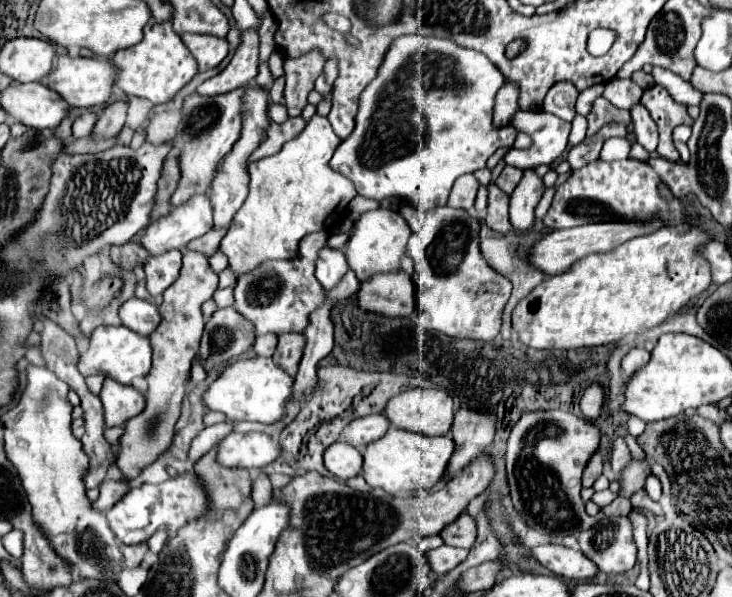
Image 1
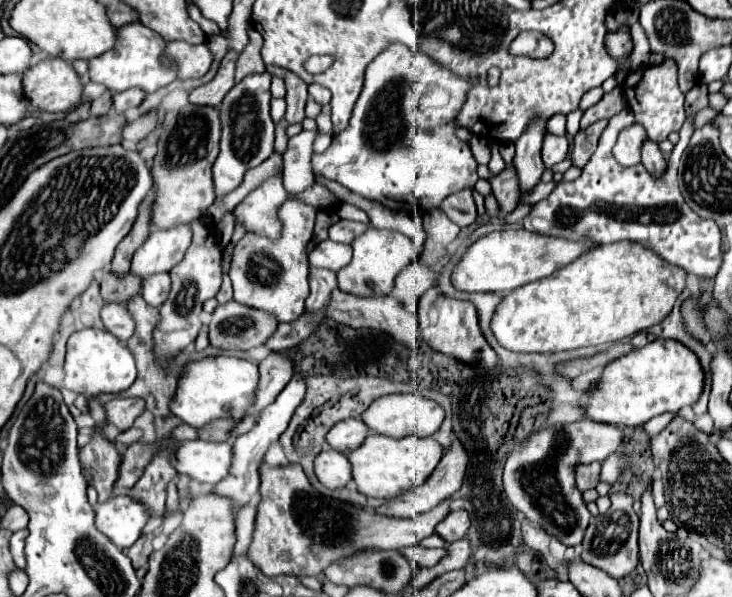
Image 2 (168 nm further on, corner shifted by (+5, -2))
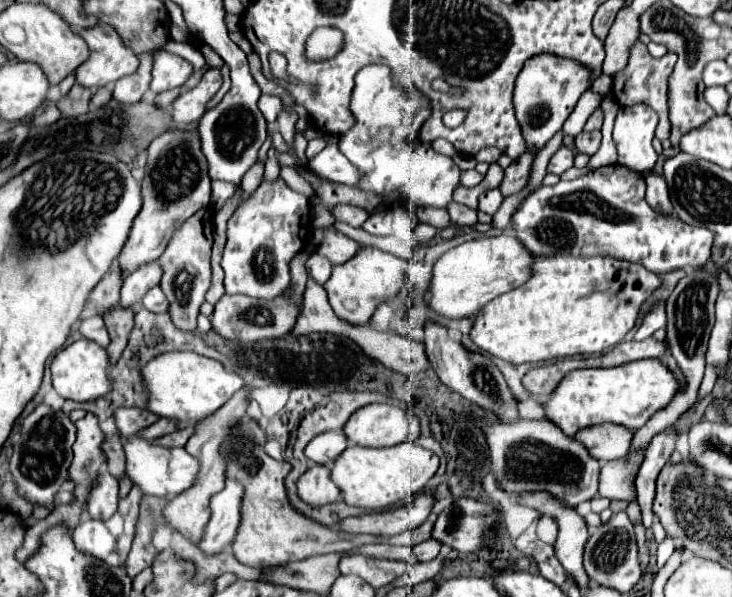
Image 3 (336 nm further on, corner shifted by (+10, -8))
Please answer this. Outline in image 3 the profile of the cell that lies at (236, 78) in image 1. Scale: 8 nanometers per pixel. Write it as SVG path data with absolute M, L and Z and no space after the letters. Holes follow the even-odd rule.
M218 67L208 69L204 73L202 81L194 89L182 93L172 103L172 107L174 107L174 121L178 125L190 125L194 121L200 121L202 115L206 113L206 103L216 95L220 85L222 85L220 69Z

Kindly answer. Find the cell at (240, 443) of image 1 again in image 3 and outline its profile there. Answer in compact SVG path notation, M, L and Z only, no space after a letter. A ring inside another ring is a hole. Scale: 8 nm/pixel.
M136 437L124 443L124 451L126 451L126 473L132 479L132 483L138 485L146 495L156 495L156 497L180 495L188 487L192 487L192 483L196 483L200 461L192 457L188 451L184 451L184 447L168 449Z

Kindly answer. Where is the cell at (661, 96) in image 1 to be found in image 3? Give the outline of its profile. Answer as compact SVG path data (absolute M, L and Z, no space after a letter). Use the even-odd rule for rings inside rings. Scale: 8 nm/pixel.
M640 41L632 47L630 51L630 59L628 59L628 65L624 71L616 73L612 79L612 97L618 101L620 107L632 107L636 103L644 103L648 107L652 107L652 111L658 113L660 121L658 121L658 127L656 127L656 139L664 141L670 137L670 111L668 111L668 79L672 75L672 69L674 69L674 63L676 63L676 55L674 53L666 53L666 57L660 57L660 59L654 59L646 45L642 45Z

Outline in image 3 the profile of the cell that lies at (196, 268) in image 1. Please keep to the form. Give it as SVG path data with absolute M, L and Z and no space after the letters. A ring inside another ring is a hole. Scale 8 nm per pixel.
M200 209L196 215L186 219L182 227L172 235L166 251L160 257L164 275L160 281L160 287L170 303L168 315L172 323L182 331L194 331L196 329L196 317L198 309L204 303L206 291L210 289L212 281L212 267L210 267L210 251L212 251L212 209Z

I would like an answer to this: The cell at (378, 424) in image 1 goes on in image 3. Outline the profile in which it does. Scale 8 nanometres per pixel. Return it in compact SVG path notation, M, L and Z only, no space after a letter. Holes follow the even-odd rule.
M326 431L324 435L318 435L308 443L304 453L314 463L324 463L326 467L332 467L332 463L338 459L338 455L348 447L348 439L344 431Z

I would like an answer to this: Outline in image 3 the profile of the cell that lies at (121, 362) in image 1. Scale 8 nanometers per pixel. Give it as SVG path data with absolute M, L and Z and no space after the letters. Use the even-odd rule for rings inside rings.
M78 339L72 345L68 345L66 349L62 349L54 357L50 369L52 369L54 389L64 399L72 399L72 401L94 401L98 397L108 395L114 389L114 381L110 377L112 363L108 359L108 353L106 353L104 347L100 347L98 343L92 343L90 339Z

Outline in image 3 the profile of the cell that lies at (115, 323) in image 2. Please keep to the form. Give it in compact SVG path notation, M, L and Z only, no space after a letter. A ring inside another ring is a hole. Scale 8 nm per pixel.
M102 317L84 319L84 321L80 323L80 333L82 333L86 339L92 339L92 341L96 341L96 343L102 345L102 347L106 347L106 345L110 343L110 335L108 335L108 331L106 331L106 327L104 327Z

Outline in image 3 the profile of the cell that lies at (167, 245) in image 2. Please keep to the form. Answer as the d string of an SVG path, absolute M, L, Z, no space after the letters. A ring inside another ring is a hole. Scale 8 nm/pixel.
M160 261L144 263L144 267L138 267L132 271L132 275L124 277L122 293L120 293L120 305L122 307L134 307L142 301L144 293L158 285L162 279L162 267Z

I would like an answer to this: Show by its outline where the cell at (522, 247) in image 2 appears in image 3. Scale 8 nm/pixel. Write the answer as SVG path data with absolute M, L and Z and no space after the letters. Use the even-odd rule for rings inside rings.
M498 235L462 243L436 261L430 285L430 307L450 319L474 317L488 301L526 283L532 277L534 261L536 257L528 253L528 249L516 237Z

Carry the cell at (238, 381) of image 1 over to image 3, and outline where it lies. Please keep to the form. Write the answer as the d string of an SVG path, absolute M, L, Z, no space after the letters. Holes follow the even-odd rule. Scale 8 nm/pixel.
M198 353L158 355L142 369L142 377L150 391L148 409L158 417L176 421L178 425L206 419L218 411L238 389L244 387L244 379L240 375L226 371L220 361L202 357Z

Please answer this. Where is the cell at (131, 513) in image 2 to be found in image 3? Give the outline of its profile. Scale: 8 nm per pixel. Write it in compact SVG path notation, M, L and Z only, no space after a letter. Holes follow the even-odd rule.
M90 519L80 523L74 529L72 539L80 551L94 555L96 559L106 559L110 553L116 551L116 543L118 543L118 539L106 529L104 521L100 519Z

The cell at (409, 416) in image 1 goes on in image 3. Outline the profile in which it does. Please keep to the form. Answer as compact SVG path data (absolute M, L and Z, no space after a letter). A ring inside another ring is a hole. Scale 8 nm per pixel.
M374 403L352 413L344 433L350 443L362 447L390 447L406 439L418 439L420 421L400 407Z

